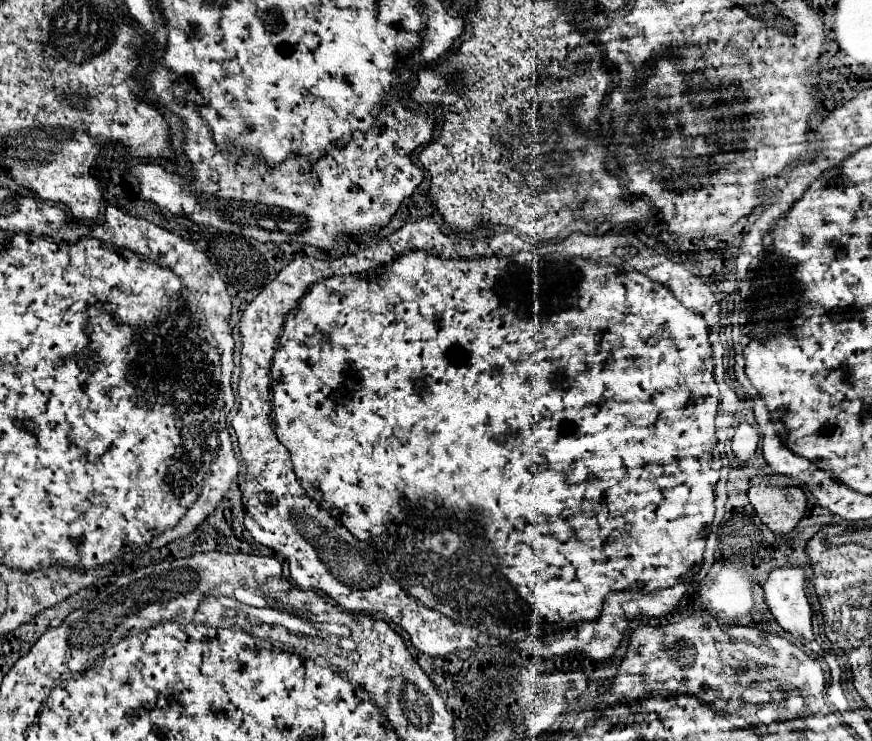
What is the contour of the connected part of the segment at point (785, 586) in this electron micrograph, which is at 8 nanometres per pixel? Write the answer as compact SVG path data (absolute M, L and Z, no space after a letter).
M782 567L782 569L772 571L762 587L764 601L784 631L788 631L802 645L814 649L816 653L822 653L820 645L814 641L814 633L812 633L812 609L810 609L810 603L808 603L805 593L805 580L806 573L802 567Z

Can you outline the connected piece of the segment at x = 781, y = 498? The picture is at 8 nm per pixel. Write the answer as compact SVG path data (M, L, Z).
M758 485L748 491L748 499L760 521L776 535L790 533L806 513L806 495L800 487Z

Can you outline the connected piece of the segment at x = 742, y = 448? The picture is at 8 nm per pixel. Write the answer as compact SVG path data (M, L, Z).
M742 421L740 427L736 429L736 435L734 435L734 441L732 441L732 451L738 459L748 461L754 455L756 447L758 447L758 441L760 441L760 437L756 433L756 427Z

